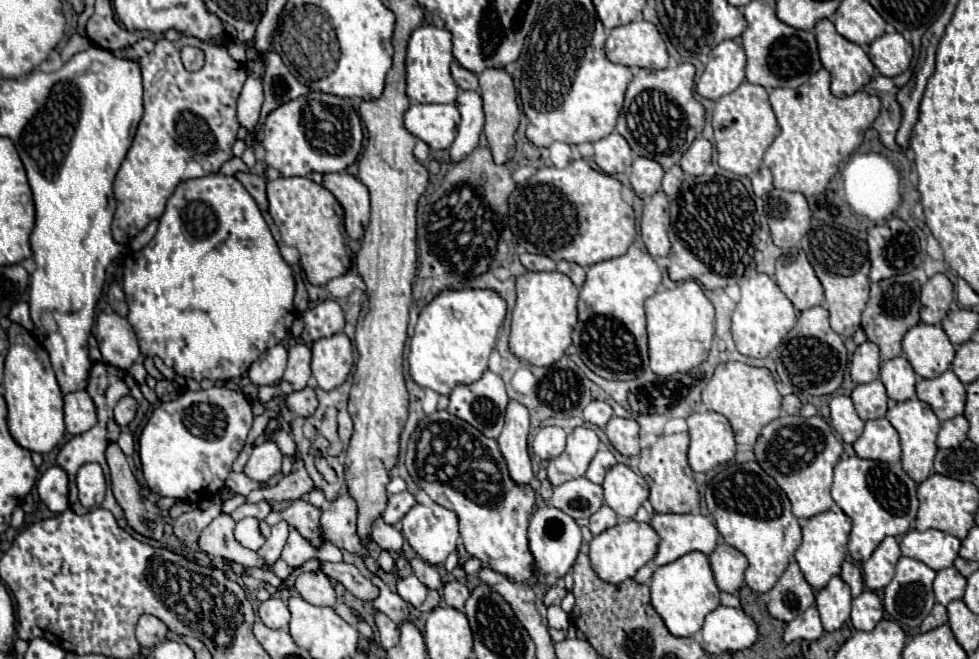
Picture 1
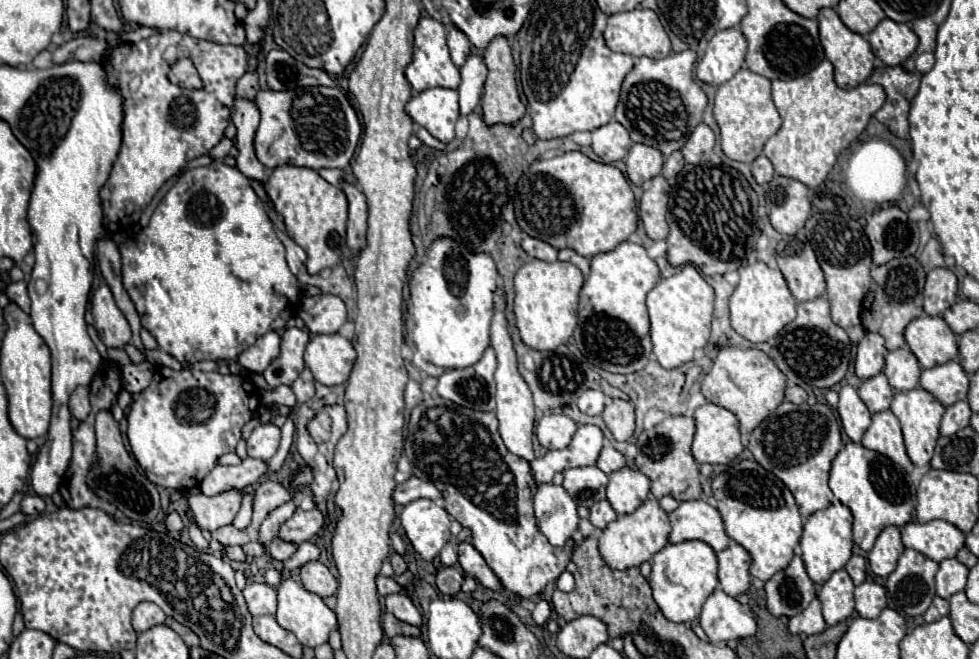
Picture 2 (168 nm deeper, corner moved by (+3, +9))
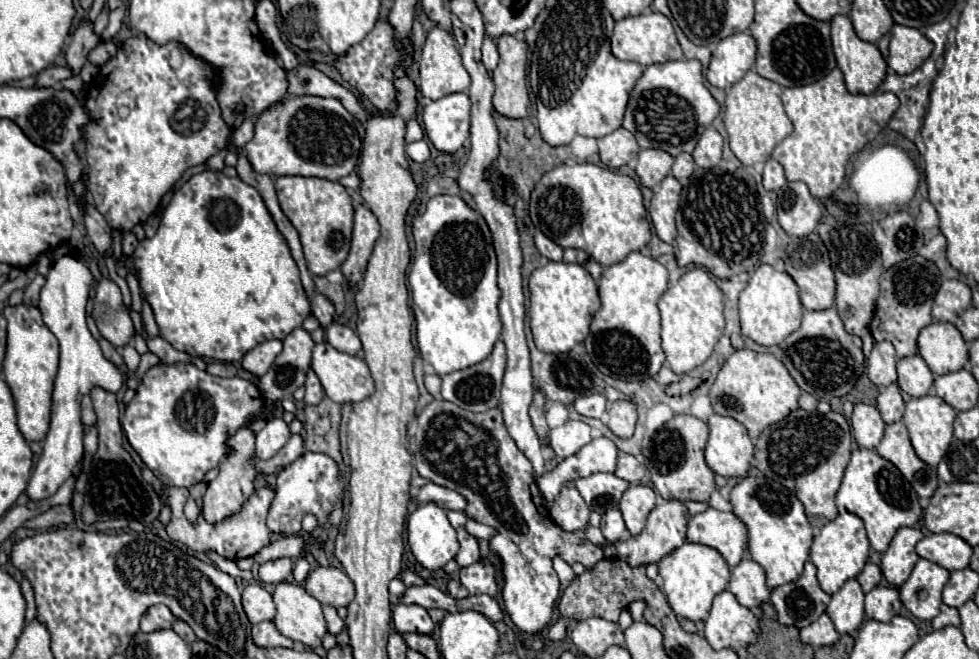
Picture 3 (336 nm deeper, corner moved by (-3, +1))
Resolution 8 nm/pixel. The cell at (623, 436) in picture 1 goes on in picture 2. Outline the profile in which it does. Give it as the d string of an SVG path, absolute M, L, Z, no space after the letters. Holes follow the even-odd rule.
M609 400L603 410L603 422L615 436L615 440L625 442L633 436L635 430L635 408L625 400Z

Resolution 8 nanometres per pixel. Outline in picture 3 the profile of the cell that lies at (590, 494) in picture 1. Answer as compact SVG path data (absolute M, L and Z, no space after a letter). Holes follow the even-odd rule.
M593 474L589 478L579 478L575 484L589 510L599 514L617 508L623 492L629 488L629 482L615 474Z

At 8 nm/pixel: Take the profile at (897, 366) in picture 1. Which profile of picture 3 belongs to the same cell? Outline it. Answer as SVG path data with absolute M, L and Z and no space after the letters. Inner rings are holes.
M919 354L897 360L897 374L901 390L913 398L927 396L933 388L935 376L931 374L931 370L927 368L925 360Z

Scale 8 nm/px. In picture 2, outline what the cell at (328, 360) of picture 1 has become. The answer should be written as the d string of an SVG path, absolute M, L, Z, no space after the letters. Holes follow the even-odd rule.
M315 334L305 348L305 364L325 386L343 384L355 362L353 344L339 334Z

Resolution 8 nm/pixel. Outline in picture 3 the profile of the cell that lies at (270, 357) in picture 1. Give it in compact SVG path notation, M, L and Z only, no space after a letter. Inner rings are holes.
M281 340L263 342L243 356L243 368L255 376L263 376L263 372L267 372L267 368L273 364L279 352L281 352Z

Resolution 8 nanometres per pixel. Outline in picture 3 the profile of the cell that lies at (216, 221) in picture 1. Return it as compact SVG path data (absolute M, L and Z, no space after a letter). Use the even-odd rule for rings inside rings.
M213 170L199 172L173 194L171 202L165 206L165 212L163 212L161 224L157 228L157 234L153 238L141 240L139 246L135 248L133 264L139 270L141 290L145 292L145 298L149 300L149 304L153 308L153 314L155 314L155 320L159 324L159 336L165 338L173 348L183 350L191 356L199 356L199 358L207 358L207 360L219 360L219 362L239 362L257 344L261 344L265 340L273 340L273 338L283 340L291 330L299 328L311 312L309 298L307 298L307 294L301 286L301 280L299 280L297 264L291 258L289 246L287 246L283 234L277 230L277 226L275 226L269 210L265 208L259 192L253 186L239 180L239 178L227 178L223 172L213 172Z

